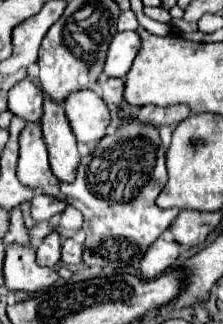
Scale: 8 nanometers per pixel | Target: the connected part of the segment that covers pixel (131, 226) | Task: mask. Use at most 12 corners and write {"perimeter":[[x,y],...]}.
{"perimeter":[[127,120],[53,176],[39,124],[19,180],[81,210],[87,266],[141,260],[180,210],[159,130]]}

